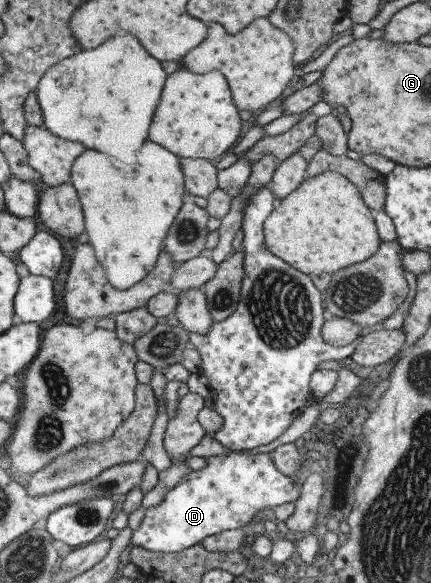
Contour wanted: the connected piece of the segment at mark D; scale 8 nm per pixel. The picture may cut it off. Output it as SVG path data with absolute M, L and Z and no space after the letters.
M232 451L231 455L209 457L206 466L193 470L185 480L175 485L171 492L163 498L158 506L145 510L139 527L130 535L132 546L139 546L158 554L175 554L182 549L191 547L204 537L223 530L234 530L243 527L259 509L294 502L300 494L300 482L283 475L269 454L251 455Z

